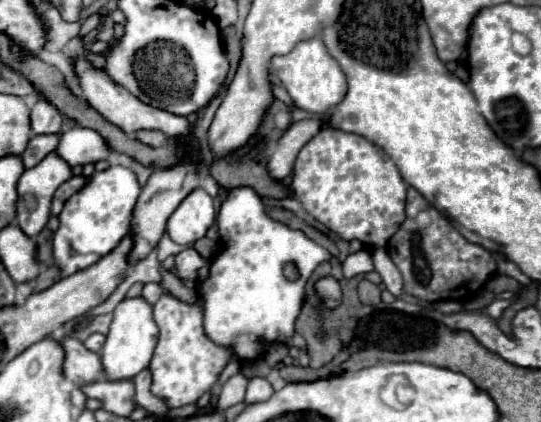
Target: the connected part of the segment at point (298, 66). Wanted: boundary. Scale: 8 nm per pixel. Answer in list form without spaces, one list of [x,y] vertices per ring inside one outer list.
[[[320,36],[298,42],[296,48],[286,56],[274,56],[270,68],[282,80],[282,86],[288,90],[296,106],[306,112],[324,114],[326,110],[342,102],[346,96],[346,76],[338,68],[338,62],[330,56],[330,52],[326,52],[326,46],[322,44]]]

